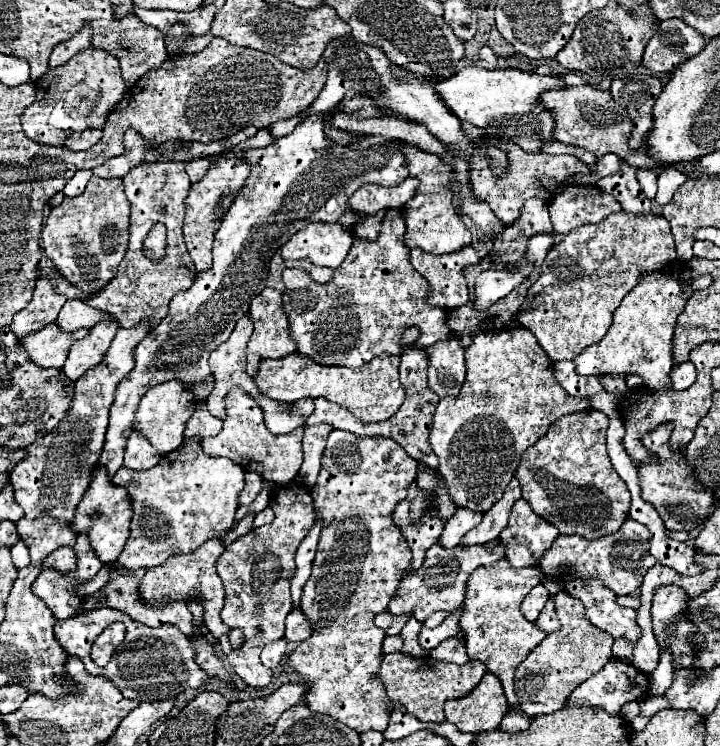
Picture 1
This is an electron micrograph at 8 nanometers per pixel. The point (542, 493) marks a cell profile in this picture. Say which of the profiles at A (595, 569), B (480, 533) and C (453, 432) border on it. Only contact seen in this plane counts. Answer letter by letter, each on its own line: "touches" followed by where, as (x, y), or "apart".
A: touches (594, 540)
B: touches (519, 485)
C: touches (545, 433)

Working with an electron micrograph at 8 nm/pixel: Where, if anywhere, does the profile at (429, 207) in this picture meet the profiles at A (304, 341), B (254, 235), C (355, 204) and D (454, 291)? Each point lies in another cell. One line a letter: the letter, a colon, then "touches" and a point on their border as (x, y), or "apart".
A: touches (405, 230)
B: touches (404, 160)
C: touches (416, 191)
D: touches (439, 254)

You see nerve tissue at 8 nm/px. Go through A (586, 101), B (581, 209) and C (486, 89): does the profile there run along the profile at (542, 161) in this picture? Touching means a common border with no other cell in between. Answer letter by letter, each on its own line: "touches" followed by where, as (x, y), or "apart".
A: touches (611, 153)
B: touches (575, 185)
C: touches (517, 145)

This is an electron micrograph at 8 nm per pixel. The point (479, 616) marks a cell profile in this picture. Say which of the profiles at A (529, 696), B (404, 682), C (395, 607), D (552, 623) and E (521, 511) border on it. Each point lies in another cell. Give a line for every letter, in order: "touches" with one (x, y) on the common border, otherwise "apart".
A: touches (517, 668)
B: touches (480, 661)
C: touches (473, 571)
D: touches (541, 628)
E: touches (519, 567)

